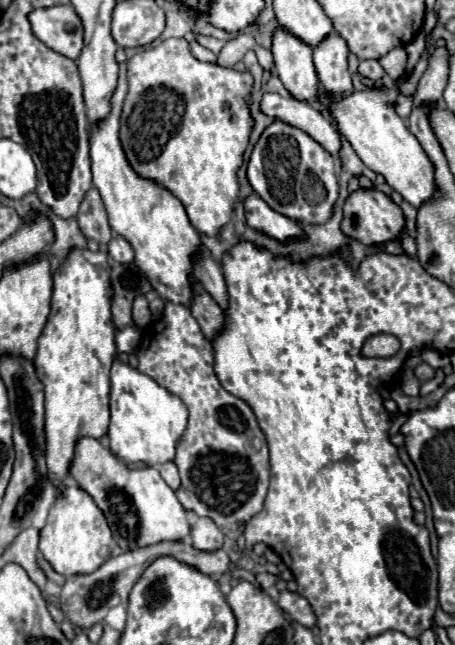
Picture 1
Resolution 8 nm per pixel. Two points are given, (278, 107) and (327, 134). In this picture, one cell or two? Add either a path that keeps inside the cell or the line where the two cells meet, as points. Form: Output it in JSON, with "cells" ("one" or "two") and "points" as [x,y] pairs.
{"cells":"one","points":[[306,112]]}

